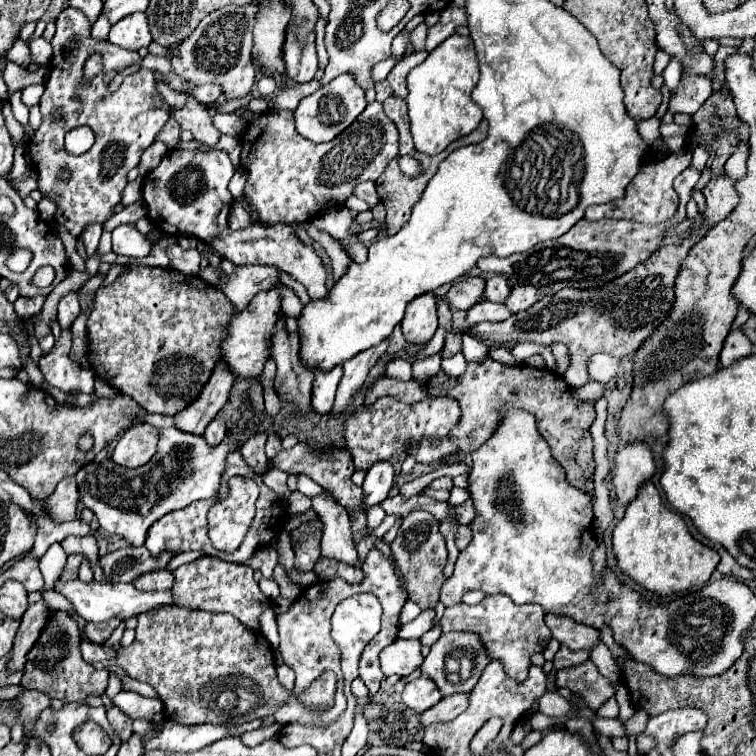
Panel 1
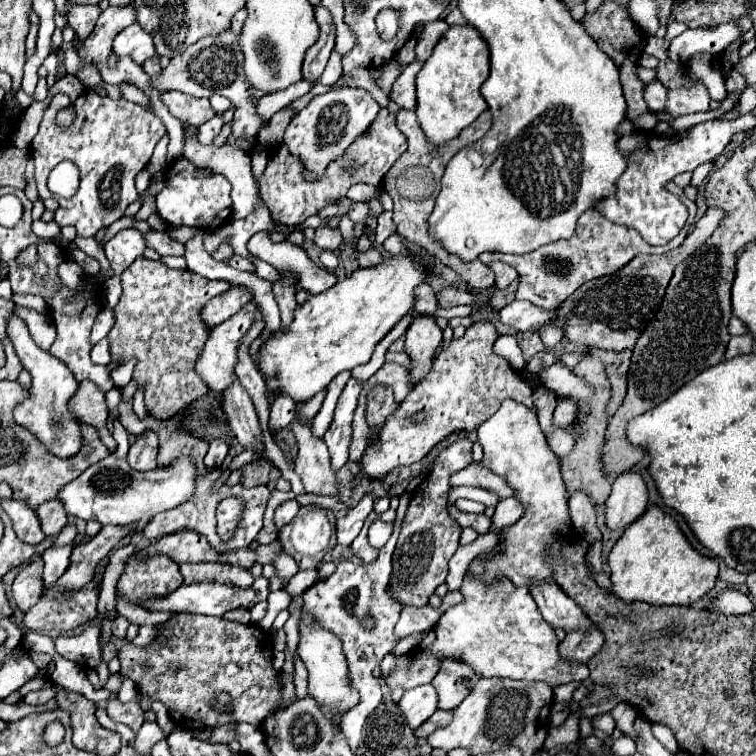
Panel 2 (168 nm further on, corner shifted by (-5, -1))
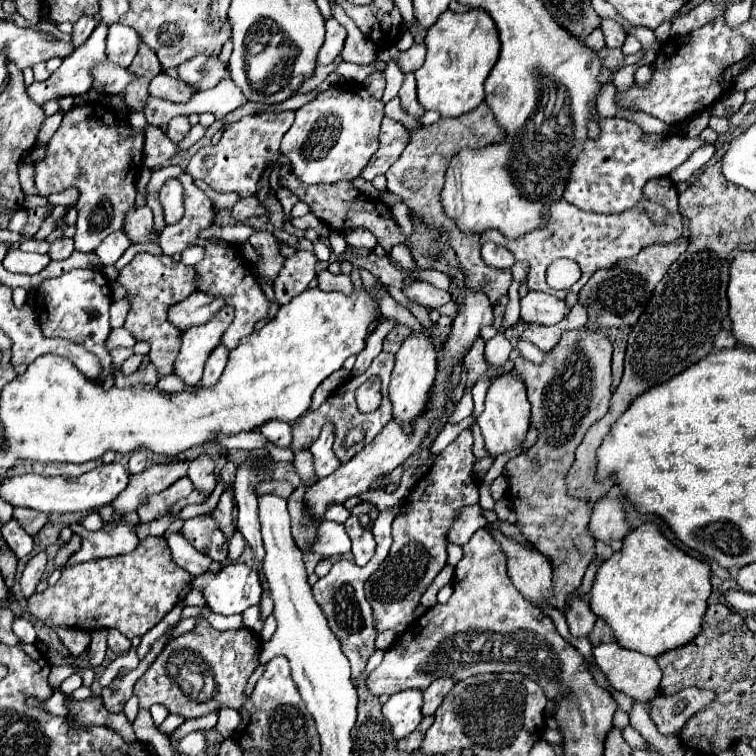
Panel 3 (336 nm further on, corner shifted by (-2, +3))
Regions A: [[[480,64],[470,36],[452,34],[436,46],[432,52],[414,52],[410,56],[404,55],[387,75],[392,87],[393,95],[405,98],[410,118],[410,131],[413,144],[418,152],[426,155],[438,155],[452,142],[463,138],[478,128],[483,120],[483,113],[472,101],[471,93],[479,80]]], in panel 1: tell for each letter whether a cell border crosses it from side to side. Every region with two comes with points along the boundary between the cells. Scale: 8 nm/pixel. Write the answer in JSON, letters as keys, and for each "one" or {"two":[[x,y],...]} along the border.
{"A":{"two":[[428,53],[407,74],[407,94],[405,97]]}}

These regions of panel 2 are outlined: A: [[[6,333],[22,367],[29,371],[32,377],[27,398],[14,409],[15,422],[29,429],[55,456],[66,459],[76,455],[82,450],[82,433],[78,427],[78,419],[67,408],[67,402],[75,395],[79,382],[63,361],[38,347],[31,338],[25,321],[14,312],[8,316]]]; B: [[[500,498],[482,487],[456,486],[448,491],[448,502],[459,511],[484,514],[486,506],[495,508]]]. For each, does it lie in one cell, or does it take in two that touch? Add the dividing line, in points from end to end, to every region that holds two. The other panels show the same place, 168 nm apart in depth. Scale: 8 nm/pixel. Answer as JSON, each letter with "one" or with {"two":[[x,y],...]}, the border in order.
{"A":"one","B":{"two":[[455,503],[460,497],[466,497],[486,505]]}}

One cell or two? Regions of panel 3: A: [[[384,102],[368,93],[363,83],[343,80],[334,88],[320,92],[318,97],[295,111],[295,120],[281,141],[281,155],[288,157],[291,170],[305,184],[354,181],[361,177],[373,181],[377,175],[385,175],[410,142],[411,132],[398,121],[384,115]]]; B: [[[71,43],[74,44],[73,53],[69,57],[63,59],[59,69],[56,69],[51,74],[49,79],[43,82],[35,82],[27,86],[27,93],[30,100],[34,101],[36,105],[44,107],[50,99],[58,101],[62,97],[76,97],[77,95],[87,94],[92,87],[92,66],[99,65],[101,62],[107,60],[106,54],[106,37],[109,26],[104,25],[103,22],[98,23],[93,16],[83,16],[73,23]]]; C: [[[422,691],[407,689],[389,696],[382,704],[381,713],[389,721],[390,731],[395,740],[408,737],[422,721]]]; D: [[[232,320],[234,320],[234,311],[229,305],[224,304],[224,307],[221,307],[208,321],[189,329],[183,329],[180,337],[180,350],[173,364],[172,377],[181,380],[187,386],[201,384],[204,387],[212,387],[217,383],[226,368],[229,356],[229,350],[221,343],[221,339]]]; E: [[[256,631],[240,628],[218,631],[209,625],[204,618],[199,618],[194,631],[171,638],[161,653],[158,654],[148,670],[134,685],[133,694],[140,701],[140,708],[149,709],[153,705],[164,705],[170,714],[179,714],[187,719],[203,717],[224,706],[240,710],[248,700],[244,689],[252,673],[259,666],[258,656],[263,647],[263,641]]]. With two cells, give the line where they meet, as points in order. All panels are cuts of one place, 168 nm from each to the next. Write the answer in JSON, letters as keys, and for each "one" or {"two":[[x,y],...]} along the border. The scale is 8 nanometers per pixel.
{"A":{"two":[[384,115],[378,133],[378,146],[362,169],[361,176]]},"B":{"two":[[99,24],[92,30],[89,37],[80,46],[75,48]]},"C":"one","D":{"two":[[220,343],[209,353],[205,360],[200,383]]},"E":"one"}

